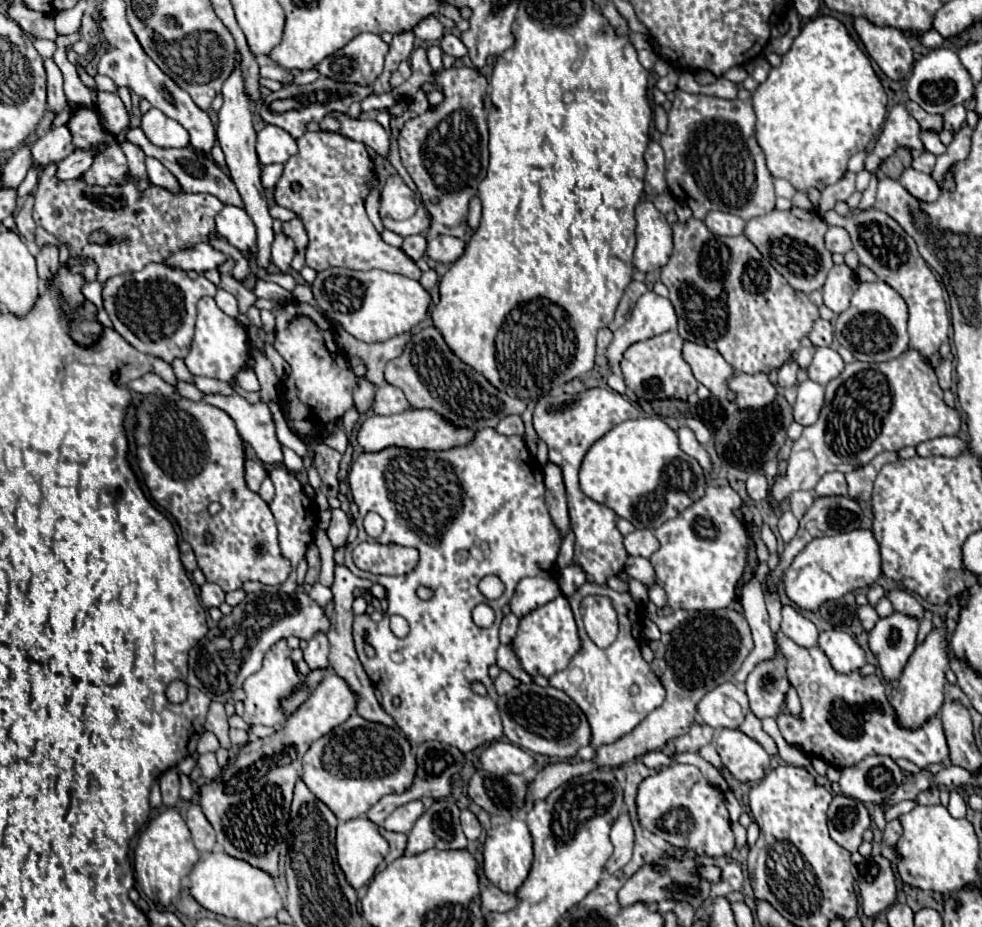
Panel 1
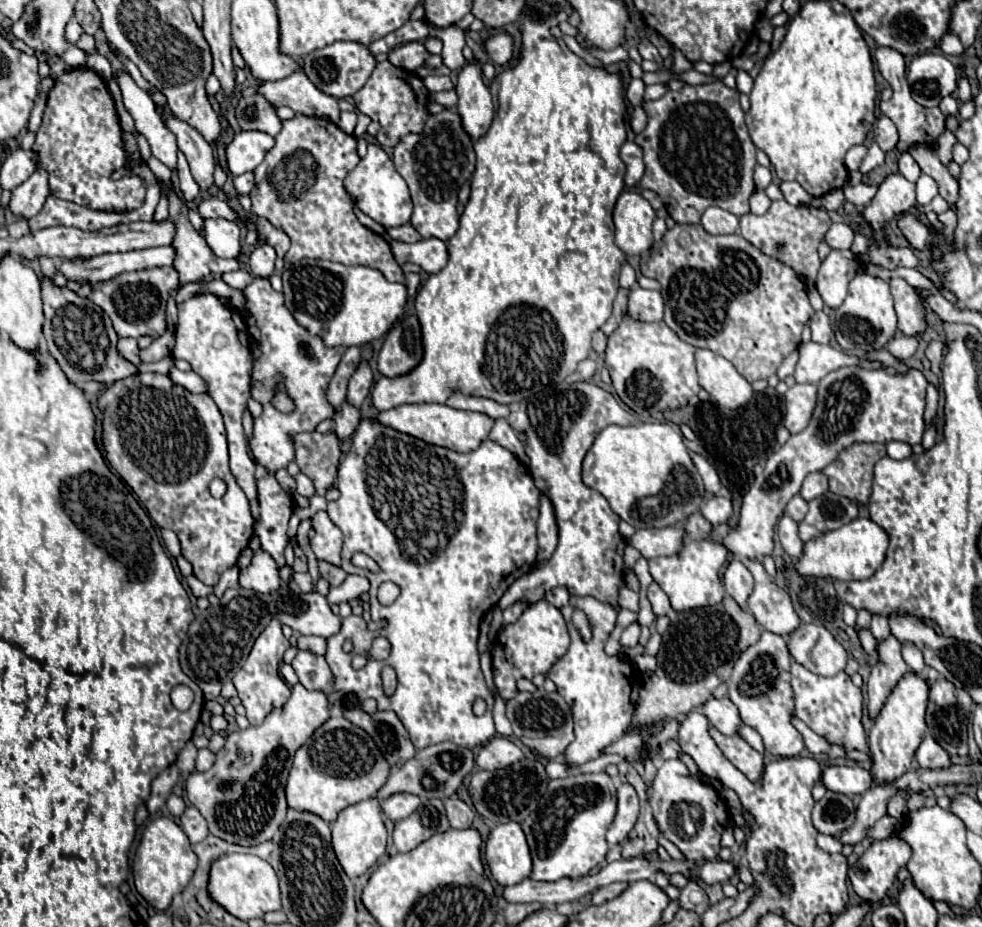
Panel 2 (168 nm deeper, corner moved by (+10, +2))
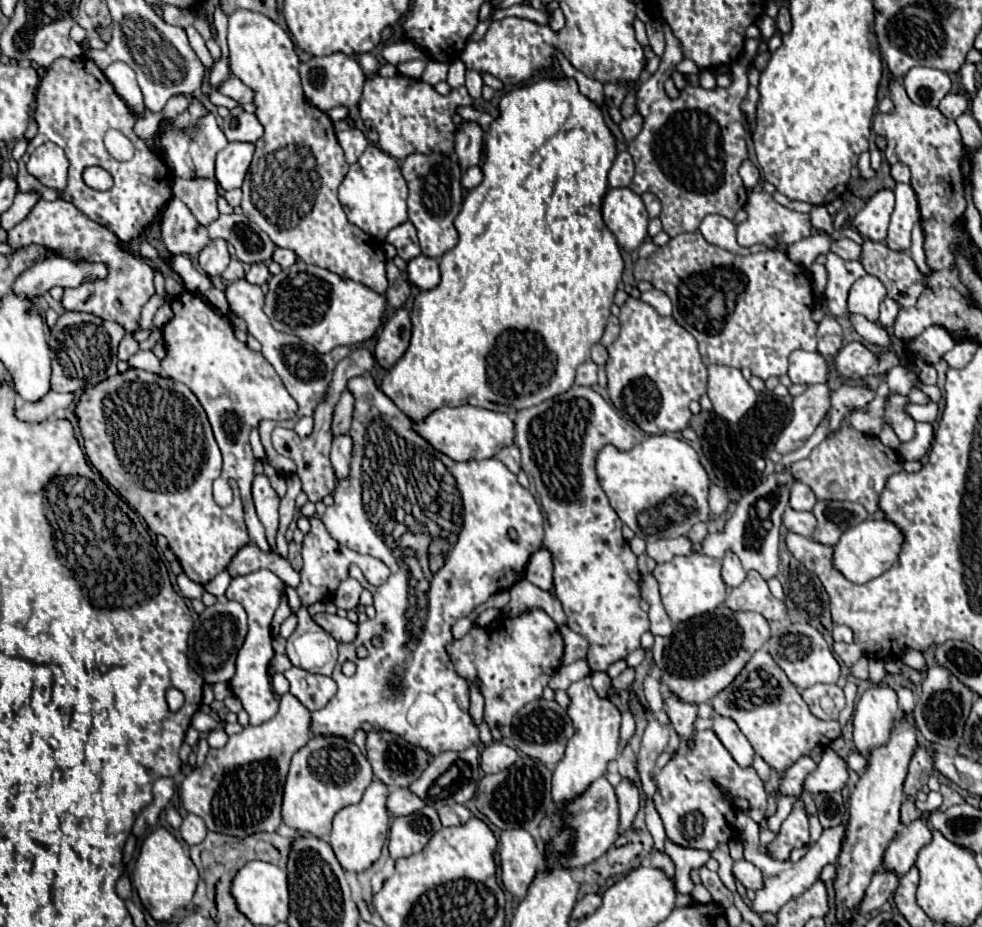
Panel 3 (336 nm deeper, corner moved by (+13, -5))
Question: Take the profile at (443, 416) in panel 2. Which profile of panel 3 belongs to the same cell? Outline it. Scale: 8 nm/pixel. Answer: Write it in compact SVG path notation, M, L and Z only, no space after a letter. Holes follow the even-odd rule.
M476 406L438 408L430 412L422 422L414 422L414 432L430 442L438 452L452 460L484 460L492 458L500 448L514 442L514 422L504 412L490 412Z

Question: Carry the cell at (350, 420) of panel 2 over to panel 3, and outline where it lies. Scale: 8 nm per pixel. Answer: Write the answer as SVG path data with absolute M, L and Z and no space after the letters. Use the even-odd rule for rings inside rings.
M338 434L338 438L332 440L332 454L330 454L330 462L338 478L348 476L350 454L352 454L352 438L348 434Z

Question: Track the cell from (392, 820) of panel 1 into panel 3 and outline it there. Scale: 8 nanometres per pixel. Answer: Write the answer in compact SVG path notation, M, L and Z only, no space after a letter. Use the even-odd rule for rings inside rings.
M394 788L388 794L388 802L386 802L386 808L392 816L408 816L420 810L422 806L424 802L416 794L412 794L408 788Z

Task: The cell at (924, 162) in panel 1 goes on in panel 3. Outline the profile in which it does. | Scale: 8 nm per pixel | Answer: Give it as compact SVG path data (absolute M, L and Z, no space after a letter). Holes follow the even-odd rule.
M892 164L892 178L896 180L896 182L904 182L904 184L908 184L910 182L910 170L908 170L908 166L906 164Z

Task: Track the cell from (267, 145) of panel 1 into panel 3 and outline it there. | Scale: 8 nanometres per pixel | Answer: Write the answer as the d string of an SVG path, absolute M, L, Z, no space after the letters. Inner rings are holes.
M228 142L216 158L216 180L220 188L232 190L240 188L246 176L246 170L254 156L254 144L248 142Z

